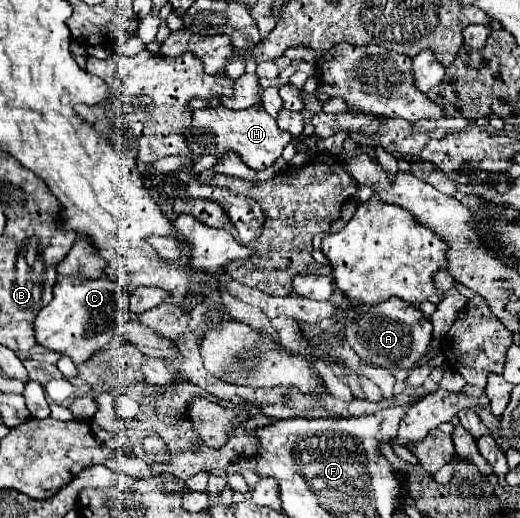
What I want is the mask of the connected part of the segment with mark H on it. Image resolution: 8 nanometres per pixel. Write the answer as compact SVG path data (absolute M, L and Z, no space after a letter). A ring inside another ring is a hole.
M223 106L197 110L193 112L191 128L185 130L185 138L197 156L211 154L215 158L221 158L227 150L235 150L241 160L253 170L271 168L277 158L281 158L285 146L291 142L291 134L283 132L277 126L275 118L271 118L263 108L259 110L259 106L249 106L245 110L227 110Z

